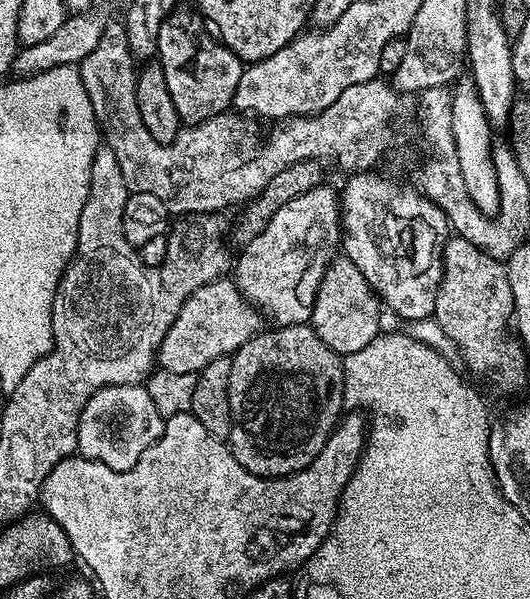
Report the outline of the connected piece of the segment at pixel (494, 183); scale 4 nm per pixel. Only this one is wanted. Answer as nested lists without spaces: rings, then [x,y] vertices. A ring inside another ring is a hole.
[[[464,77],[451,88],[452,92],[452,132],[454,145],[458,153],[458,169],[462,169],[462,181],[466,185],[466,193],[484,215],[495,216],[500,210],[500,193],[502,179],[496,176],[496,163],[492,160],[492,135],[494,128],[488,123],[486,113],[482,109],[482,101],[478,97],[478,89],[470,77]]]

